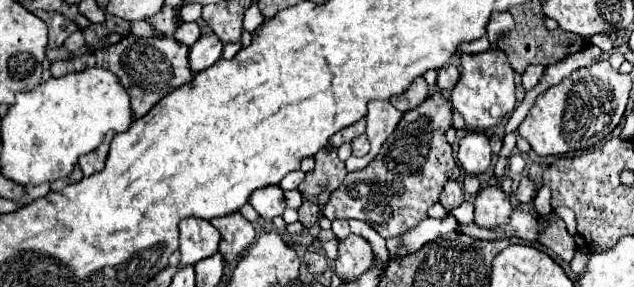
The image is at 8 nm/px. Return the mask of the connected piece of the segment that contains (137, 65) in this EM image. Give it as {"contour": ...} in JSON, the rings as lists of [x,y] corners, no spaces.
{"contour":[[[125,36],[121,42],[85,54],[81,58],[65,60],[65,62],[55,62],[51,64],[51,74],[53,76],[63,76],[69,72],[81,72],[89,66],[97,68],[107,68],[119,76],[119,82],[125,86],[125,90],[131,96],[131,108],[135,118],[145,116],[163,96],[173,92],[173,86],[179,88],[187,84],[193,78],[193,72],[189,68],[189,46],[177,42],[173,36],[149,36],[149,38],[137,38],[137,36]]]}

